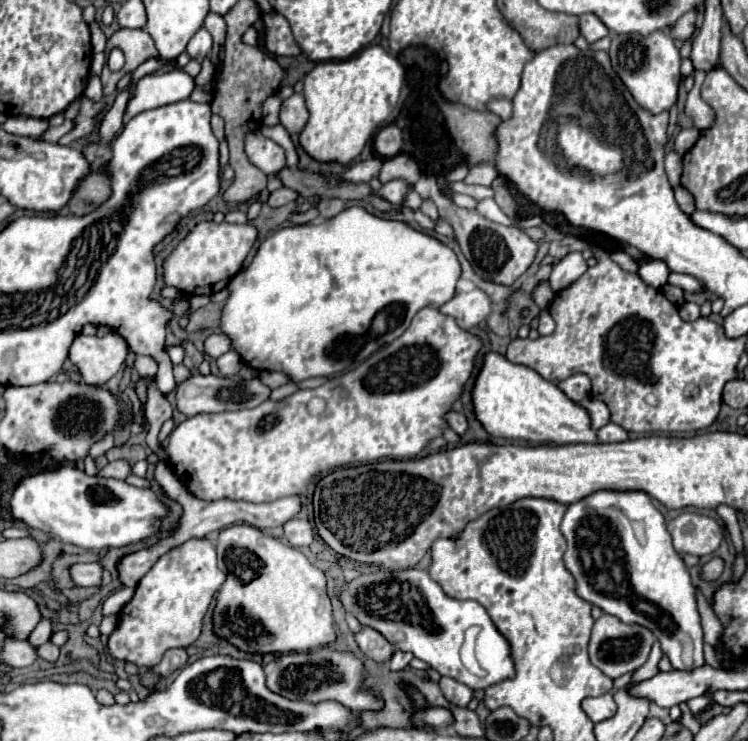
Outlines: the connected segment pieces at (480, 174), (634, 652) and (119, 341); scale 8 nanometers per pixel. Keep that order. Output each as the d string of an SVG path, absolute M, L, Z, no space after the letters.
M478 164L478 166L472 166L468 176L466 176L466 184L482 184L482 186L490 186L492 180L496 178L496 170L488 164Z
M602 614L594 622L588 652L590 652L590 660L596 668L600 668L610 678L618 678L622 674L634 672L636 668L640 668L646 662L654 640L656 640L656 636L648 628L644 628L640 624L624 624L616 616Z
M116 332L104 338L80 334L74 339L68 358L78 366L86 384L100 386L120 370L128 353L126 340Z

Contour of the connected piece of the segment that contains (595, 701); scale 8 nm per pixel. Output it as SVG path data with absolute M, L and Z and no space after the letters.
M604 694L604 696L596 696L596 698L588 698L582 704L584 712L588 714L588 718L596 724L602 720L608 720L616 714L616 702L612 698L612 694Z

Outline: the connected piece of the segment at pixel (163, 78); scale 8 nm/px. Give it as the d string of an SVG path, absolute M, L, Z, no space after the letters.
M182 70L160 74L160 76L144 76L136 84L136 92L134 92L134 98L128 102L124 120L150 108L186 100L190 98L194 88L196 88L194 78Z

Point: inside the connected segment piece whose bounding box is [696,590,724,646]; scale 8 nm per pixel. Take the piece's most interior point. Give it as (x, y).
(712, 627)

